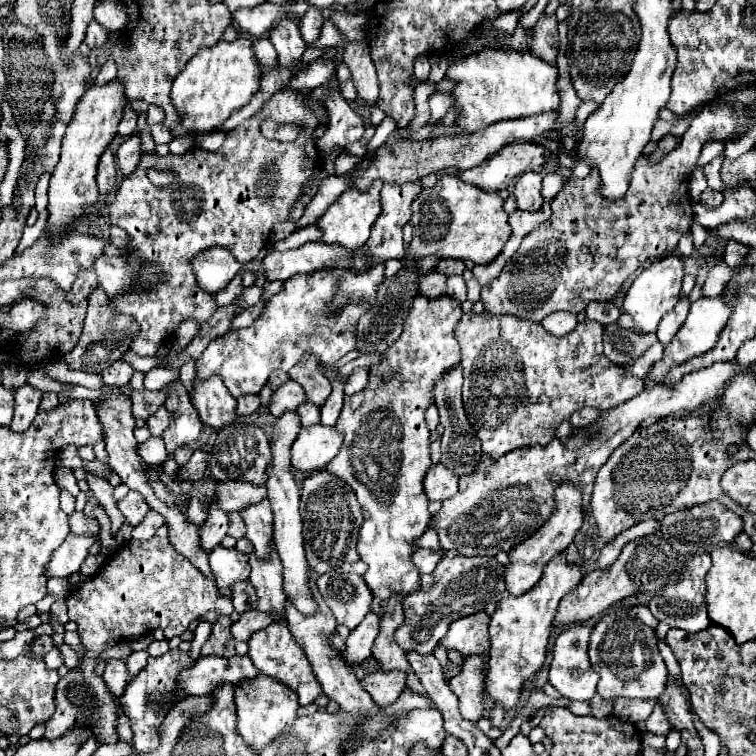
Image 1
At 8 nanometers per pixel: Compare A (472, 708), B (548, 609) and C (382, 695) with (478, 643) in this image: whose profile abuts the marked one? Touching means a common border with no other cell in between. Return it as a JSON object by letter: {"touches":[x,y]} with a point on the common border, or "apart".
{"A":{"touches":[483,662]},"B":{"touches":[489,646]},"C":"apart"}

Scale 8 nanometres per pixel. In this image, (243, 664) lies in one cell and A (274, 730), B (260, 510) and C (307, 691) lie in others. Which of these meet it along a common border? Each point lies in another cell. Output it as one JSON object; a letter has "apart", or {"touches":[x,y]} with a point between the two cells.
{"A":{"touches":[248,679]},"B":"apart","C":{"touches":[253,663]}}

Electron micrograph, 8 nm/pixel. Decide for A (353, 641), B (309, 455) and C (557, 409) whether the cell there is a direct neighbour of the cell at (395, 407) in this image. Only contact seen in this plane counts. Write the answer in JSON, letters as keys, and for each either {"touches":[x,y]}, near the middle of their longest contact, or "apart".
{"A":{"touches":[374,613]},"B":{"touches":[341,444]},"C":{"touches":[457,340]}}

